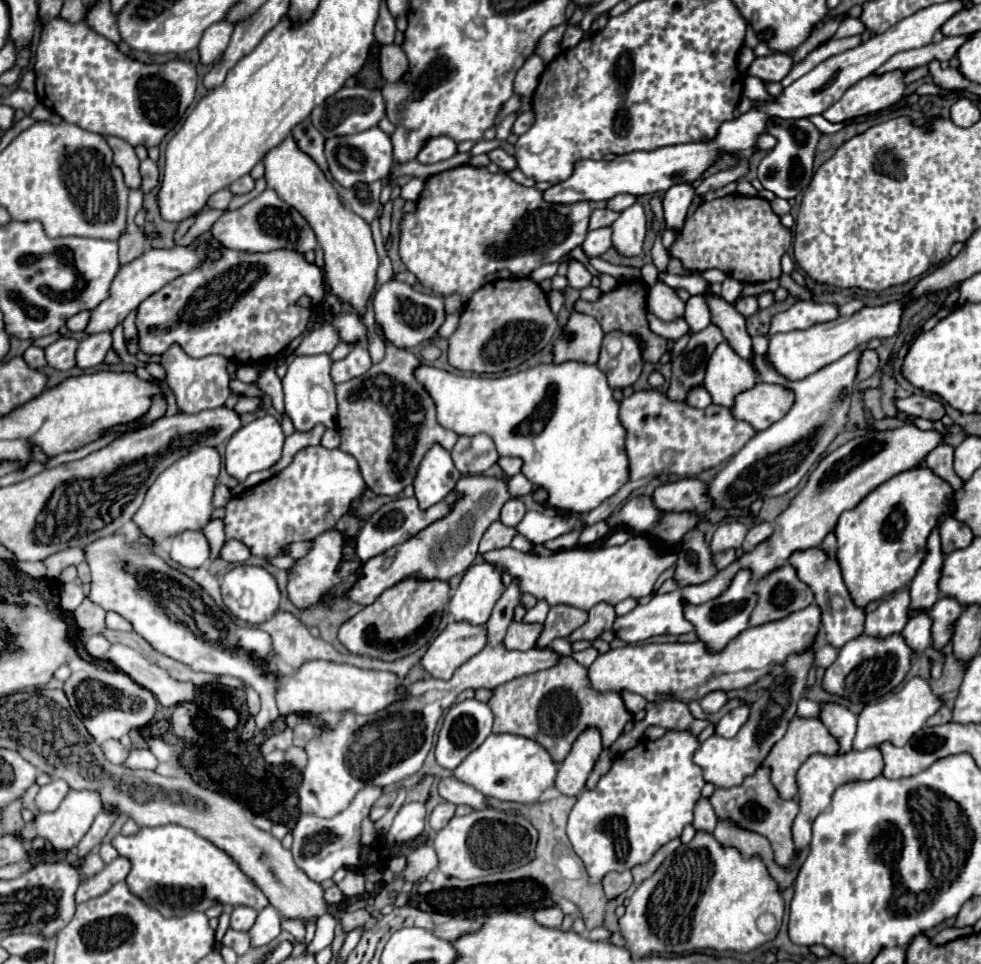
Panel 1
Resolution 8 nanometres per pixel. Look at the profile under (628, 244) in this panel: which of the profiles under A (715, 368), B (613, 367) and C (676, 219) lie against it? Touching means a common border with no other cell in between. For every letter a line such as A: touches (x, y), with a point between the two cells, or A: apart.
A: apart
B: apart
C: apart

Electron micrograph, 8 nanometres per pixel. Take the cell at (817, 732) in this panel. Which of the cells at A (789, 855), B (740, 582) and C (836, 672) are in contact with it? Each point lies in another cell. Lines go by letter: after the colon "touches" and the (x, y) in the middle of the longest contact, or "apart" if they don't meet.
A: touches (775, 786)
B: apart
C: apart

